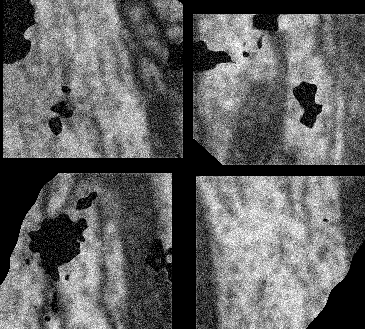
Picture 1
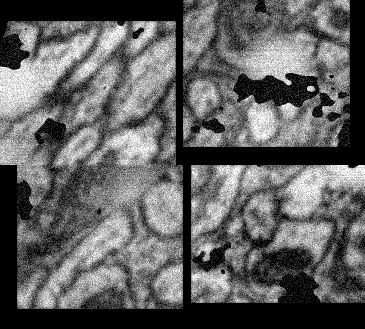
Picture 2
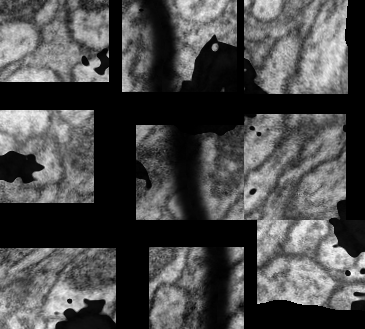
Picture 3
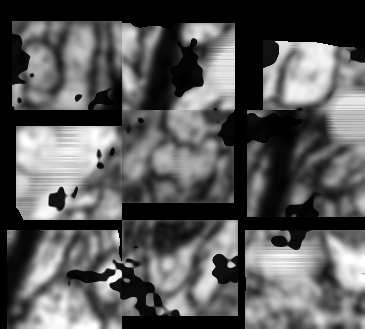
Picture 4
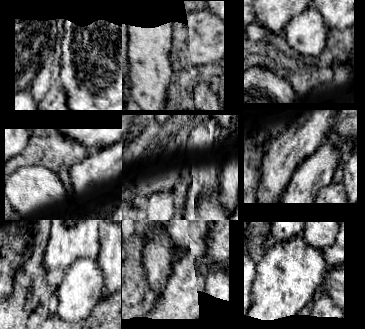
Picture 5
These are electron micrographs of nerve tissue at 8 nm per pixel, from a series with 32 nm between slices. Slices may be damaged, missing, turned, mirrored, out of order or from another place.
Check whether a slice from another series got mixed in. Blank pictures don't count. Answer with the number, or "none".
1

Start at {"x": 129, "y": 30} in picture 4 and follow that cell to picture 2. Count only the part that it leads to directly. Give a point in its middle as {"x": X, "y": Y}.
{"x": 260, "y": 120}

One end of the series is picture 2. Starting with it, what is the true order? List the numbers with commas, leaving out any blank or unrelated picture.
2, 5, 3, 4

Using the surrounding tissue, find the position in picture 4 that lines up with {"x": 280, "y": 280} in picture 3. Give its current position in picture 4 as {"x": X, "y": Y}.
{"x": 49, "y": 308}

